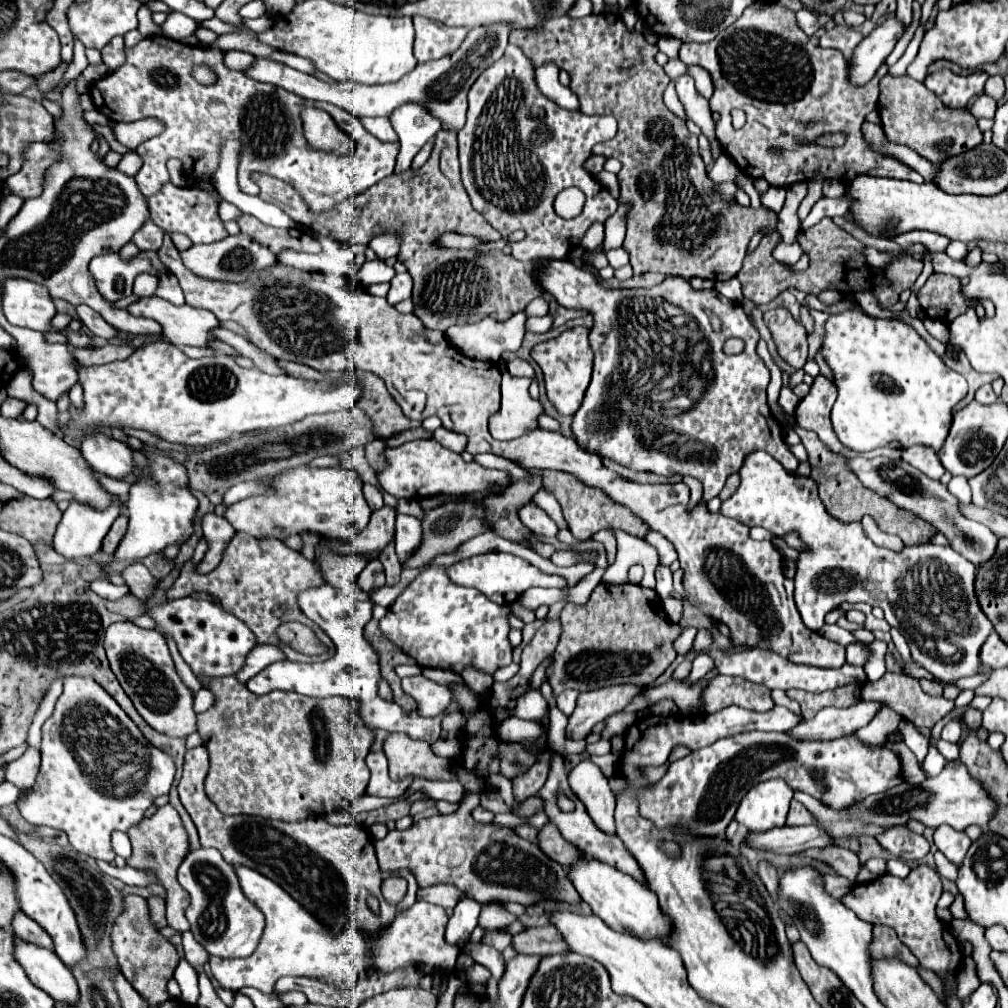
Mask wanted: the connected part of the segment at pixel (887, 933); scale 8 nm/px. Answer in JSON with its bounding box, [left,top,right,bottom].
[869,925,919,967]

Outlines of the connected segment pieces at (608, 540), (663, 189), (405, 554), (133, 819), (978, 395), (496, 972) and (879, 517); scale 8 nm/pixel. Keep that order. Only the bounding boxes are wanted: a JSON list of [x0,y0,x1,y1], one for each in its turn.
[[593,530,617,565],[511,13,777,281],[395,515,423,565],[17,677,175,863],[975,384,997,405],[467,943,505,979],[785,415,937,545]]

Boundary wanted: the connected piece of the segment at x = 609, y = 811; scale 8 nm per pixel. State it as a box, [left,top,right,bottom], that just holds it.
[569,759,615,835]

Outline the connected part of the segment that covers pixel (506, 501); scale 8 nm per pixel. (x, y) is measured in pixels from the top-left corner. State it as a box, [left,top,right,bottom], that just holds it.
[483,475,553,559]

